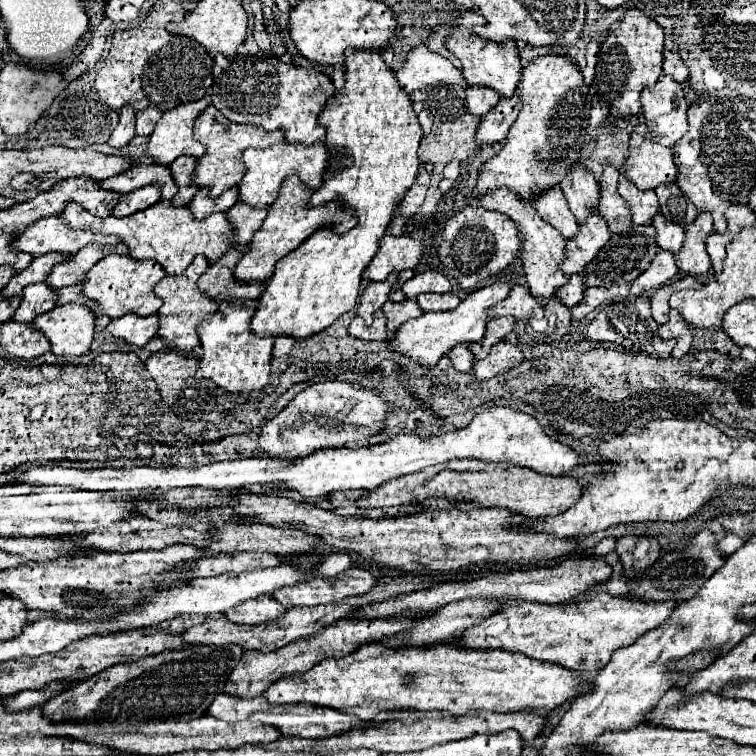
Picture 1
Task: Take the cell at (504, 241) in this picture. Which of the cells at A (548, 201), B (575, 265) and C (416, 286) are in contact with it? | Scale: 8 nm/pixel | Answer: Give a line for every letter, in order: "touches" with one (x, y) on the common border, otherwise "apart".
A: apart
B: apart
C: touches (446, 276)

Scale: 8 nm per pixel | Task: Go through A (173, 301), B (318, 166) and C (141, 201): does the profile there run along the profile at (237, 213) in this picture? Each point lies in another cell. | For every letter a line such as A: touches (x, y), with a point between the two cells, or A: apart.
A: apart
B: touches (251, 206)
C: apart

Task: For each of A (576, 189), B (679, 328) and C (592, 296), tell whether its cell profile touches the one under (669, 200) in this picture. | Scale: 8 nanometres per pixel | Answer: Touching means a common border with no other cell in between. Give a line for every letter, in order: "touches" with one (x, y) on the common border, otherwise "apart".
A: apart
B: apart
C: apart

